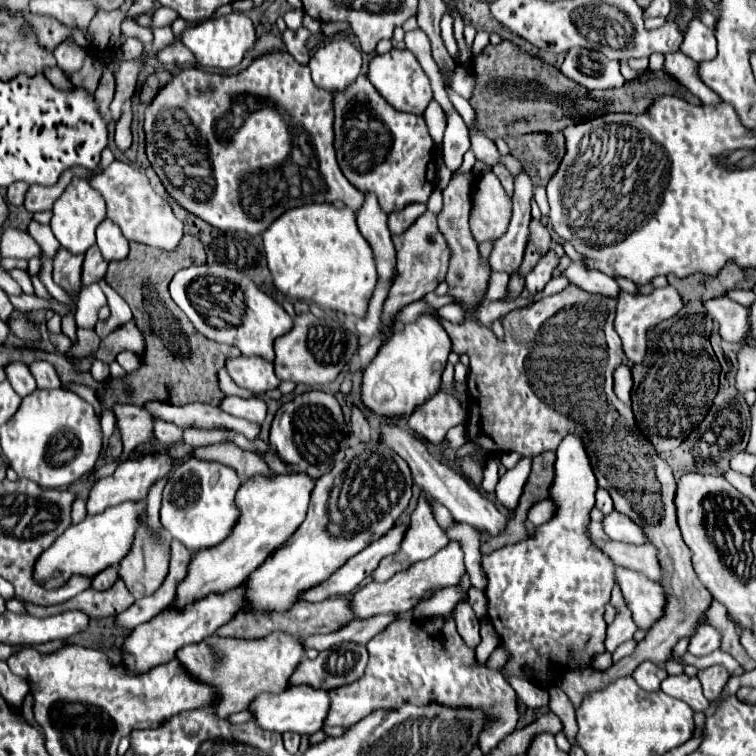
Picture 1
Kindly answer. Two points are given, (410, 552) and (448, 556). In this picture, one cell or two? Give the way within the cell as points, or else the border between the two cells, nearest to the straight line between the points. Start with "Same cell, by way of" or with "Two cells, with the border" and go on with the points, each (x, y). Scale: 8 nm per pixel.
Two cells, with the border (395, 575), (403, 569), (409, 568), (414, 562), (428, 560), (428, 558), (442, 550), (444, 546), (447, 546), (450, 540)

